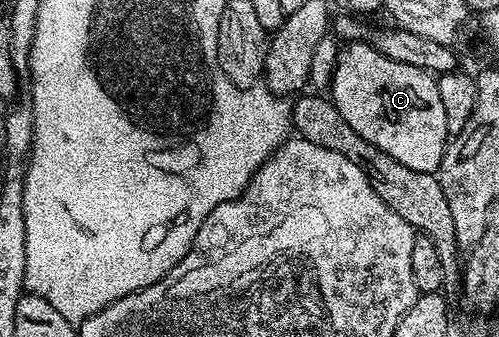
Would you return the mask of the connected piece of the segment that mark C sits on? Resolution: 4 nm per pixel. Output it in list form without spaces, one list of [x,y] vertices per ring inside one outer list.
[[[348,42],[340,49],[340,57],[332,71],[330,85],[332,105],[378,150],[390,154],[390,158],[398,158],[402,166],[410,166],[410,170],[422,170],[435,173],[444,157],[444,149],[449,142],[446,126],[446,110],[442,110],[442,98],[438,98],[438,86],[433,73],[423,72],[418,66],[410,66],[406,62],[394,62],[394,58],[386,58],[373,44],[367,42]]]

